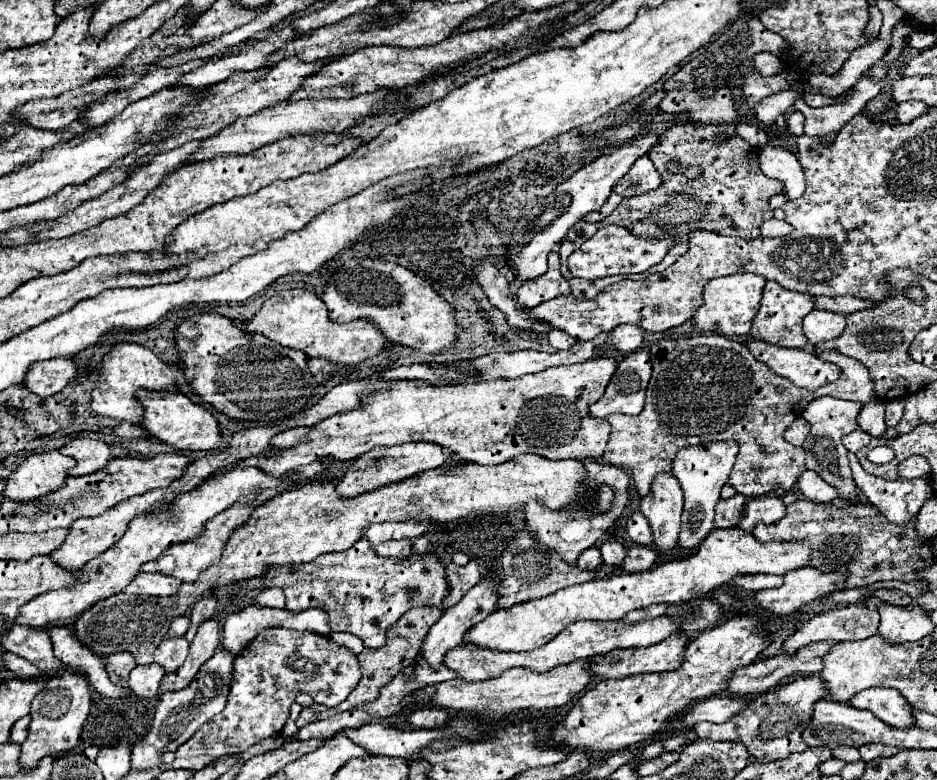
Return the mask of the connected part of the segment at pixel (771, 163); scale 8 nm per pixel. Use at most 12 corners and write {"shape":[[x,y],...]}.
{"shape":[[761,150],[761,170],[785,182],[789,200],[801,198],[805,176],[793,152]]}

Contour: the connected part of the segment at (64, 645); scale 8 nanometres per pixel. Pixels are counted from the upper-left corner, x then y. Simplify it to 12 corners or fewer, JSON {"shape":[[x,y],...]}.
{"shape":[[51,628],[55,656],[83,674],[99,696],[127,700],[111,684],[103,660],[67,628]]}

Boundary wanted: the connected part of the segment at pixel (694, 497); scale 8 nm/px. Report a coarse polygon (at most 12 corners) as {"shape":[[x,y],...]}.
{"shape":[[737,442],[681,450],[673,476],[685,494],[679,550],[715,530]]}

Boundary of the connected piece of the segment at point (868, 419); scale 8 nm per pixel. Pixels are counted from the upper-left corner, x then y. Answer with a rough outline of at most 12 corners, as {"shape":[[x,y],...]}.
{"shape":[[873,400],[859,412],[859,428],[883,438],[885,404]]}

